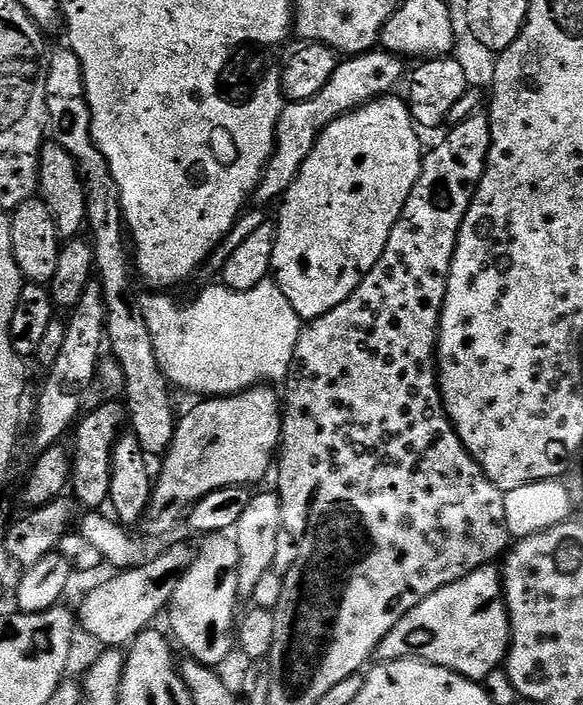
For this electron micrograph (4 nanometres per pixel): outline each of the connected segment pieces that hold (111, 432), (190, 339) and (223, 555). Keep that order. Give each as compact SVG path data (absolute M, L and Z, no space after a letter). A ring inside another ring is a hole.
M116 402L101 403L100 408L87 413L74 428L76 445L70 448L72 462L70 488L71 491L76 491L75 499L88 510L100 510L109 503L112 447L116 444L117 436L121 435L120 423L124 424L126 420L125 409L120 404L118 406L114 403Z
M271 279L241 292L223 286L208 288L188 305L171 300L168 294L148 295L152 296L139 297L142 316L153 339L158 366L173 389L185 388L197 392L197 397L215 398L288 379L302 321Z
M208 534L203 537L200 549L195 549L192 562L188 569L181 574L176 581L176 589L172 595L172 601L168 603L166 617L168 624L172 627L171 635L176 635L175 643L185 648L187 655L200 664L209 666L220 666L220 663L234 652L234 625L238 620L236 612L236 596L241 593L238 586L238 546L235 539L228 534Z

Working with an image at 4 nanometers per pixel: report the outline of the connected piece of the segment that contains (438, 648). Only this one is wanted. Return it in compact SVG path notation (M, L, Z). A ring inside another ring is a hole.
M495 567L475 568L458 582L439 588L426 597L421 604L414 606L382 638L374 653L380 662L389 660L424 660L427 664L442 666L456 672L467 680L487 681L487 676L495 668L503 665L508 651L508 609L504 605L502 593L502 576Z

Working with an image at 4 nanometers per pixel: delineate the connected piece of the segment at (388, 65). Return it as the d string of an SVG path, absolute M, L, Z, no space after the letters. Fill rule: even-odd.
M383 50L361 52L359 56L348 56L341 59L336 65L334 74L314 98L294 100L285 103L280 111L276 126L276 144L272 147L272 157L268 159L268 165L260 175L260 184L257 185L254 200L257 205L268 206L268 203L279 201L288 187L294 182L294 178L300 172L306 158L312 153L312 147L316 145L321 133L330 122L334 122L339 116L345 116L354 108L360 108L363 104L369 104L381 96L387 96L393 91L396 83L401 83L406 68L403 68L401 57L394 56Z

